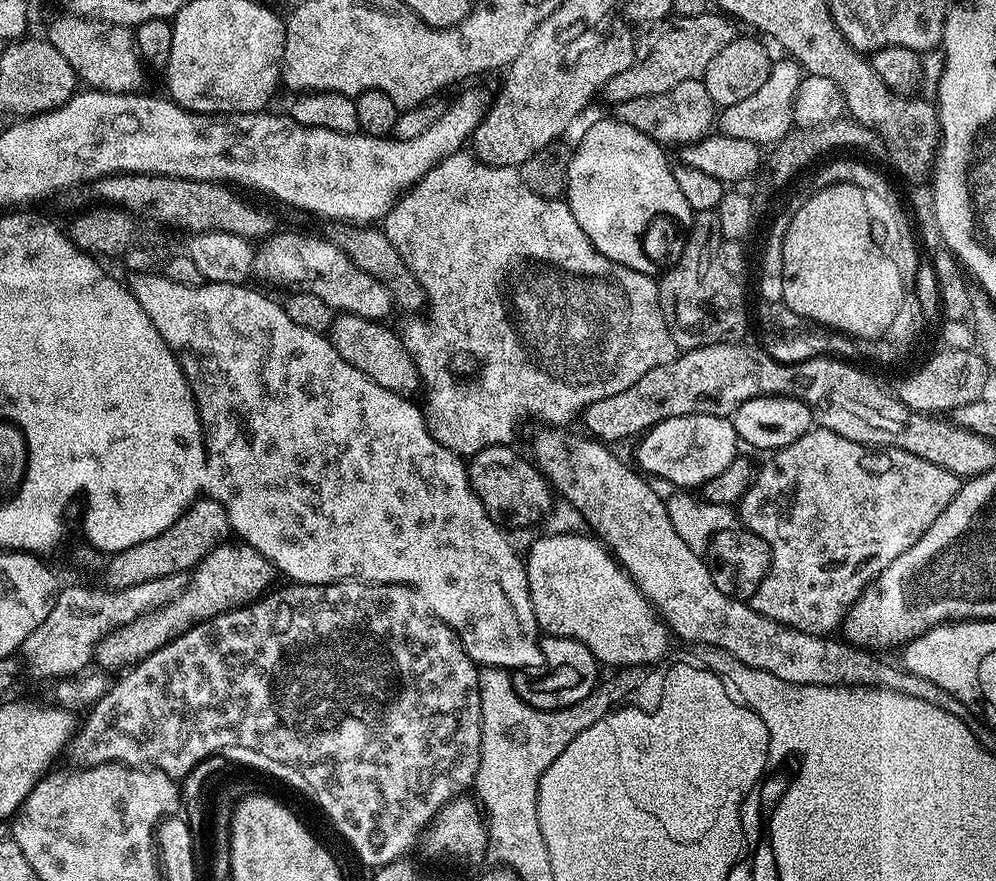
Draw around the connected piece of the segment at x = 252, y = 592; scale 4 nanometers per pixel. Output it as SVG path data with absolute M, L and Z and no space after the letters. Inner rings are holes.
M232 543L219 544L213 552L206 554L206 558L202 558L202 562L196 565L191 573L183 594L174 602L157 611L148 612L147 615L140 616L122 628L108 632L106 638L96 648L95 667L108 674L112 674L115 668L127 670L145 660L150 654L154 654L154 650L166 646L171 640L181 636L195 624L201 624L211 616L229 612L231 608L244 606L249 603L250 598L259 597L265 590L271 589L268 587L271 586L272 579L277 579L278 573L269 560L248 544Z

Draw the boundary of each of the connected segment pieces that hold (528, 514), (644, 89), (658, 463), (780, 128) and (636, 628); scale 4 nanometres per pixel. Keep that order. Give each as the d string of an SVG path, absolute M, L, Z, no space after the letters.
M495 444L474 453L467 461L468 481L478 494L486 514L505 530L532 528L552 512L554 489L531 459L519 456L515 447Z
M716 10L698 14L698 18L672 16L659 21L648 36L648 49L645 52L643 49L632 64L622 70L622 74L614 74L614 78L606 82L603 99L608 99L609 105L615 106L627 99L673 90L674 86L688 79L701 79L712 59L736 39L738 28L735 27L737 25L727 15Z
M722 416L670 418L648 429L639 437L638 443L635 463L639 471L649 477L657 476L660 480L681 484L684 490L695 489L714 478L714 474L722 474L738 455L736 427L731 419Z
M784 58L776 60L766 74L766 82L750 94L743 102L734 102L734 106L723 109L718 116L718 128L730 138L743 138L746 142L754 142L761 146L773 146L794 127L792 107L798 94L798 86L802 79L802 69L795 60Z
M568 532L561 536L540 536L533 542L528 556L526 552L528 589L539 631L582 642L604 666L652 666L663 661L660 659L667 654L670 641L668 625L660 619L659 612L641 594L628 573L616 563L615 556L599 540L588 536L571 536Z

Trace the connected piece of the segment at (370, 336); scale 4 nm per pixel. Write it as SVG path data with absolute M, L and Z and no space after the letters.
M341 312L333 315L332 325L328 327L326 335L334 350L338 350L338 354L342 354L342 358L346 358L354 370L362 370L362 374L378 382L382 390L390 390L399 396L415 397L415 392L419 393L422 388L418 366L414 366L414 358L410 358L403 335L388 326L378 320L358 318L358 314Z

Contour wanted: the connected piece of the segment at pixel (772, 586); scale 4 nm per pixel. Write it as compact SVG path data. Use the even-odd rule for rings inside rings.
M813 426L809 432L802 434L802 438L790 442L790 446L775 449L769 456L772 457L761 468L759 465L755 469L752 484L744 491L744 496L738 505L739 523L748 531L758 534L758 538L762 538L766 542L772 555L772 566L768 569L764 581L758 586L750 603L758 614L762 614L782 626L805 632L811 636L827 637L829 634L835 633L832 632L835 628L837 631L843 625L844 617L848 615L848 609L864 592L864 587L871 580L875 580L878 574L882 574L882 570L886 570L886 566L890 566L890 562L894 562L894 558L898 558L898 554L906 554L906 550L910 550L910 546L914 546L914 542L918 542L918 538L922 538L922 534L926 534L926 530L930 530L930 526L934 526L938 514L942 514L942 510L946 510L946 506L950 506L950 502L954 502L954 494L958 494L962 483L961 477L950 474L950 470L946 470L942 466L934 466L934 462L926 462L901 448L877 448L859 444L850 438L842 438L842 434L838 434L834 430L819 426ZM867 560L868 568L856 568L859 564L866 563Z

